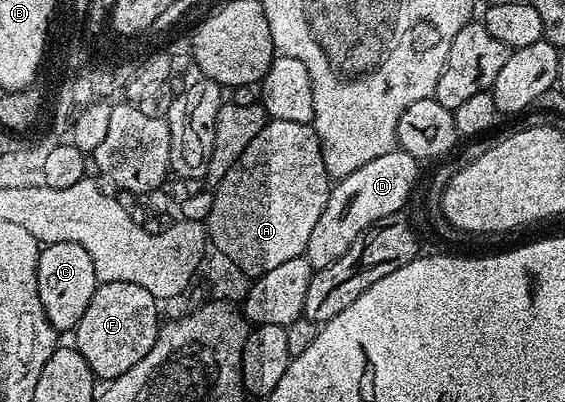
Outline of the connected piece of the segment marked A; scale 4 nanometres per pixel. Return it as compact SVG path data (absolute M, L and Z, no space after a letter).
M268 120L214 188L213 207L205 222L208 240L248 276L263 276L306 252L314 224L328 201L330 186L331 178L324 165L314 126L309 123Z

